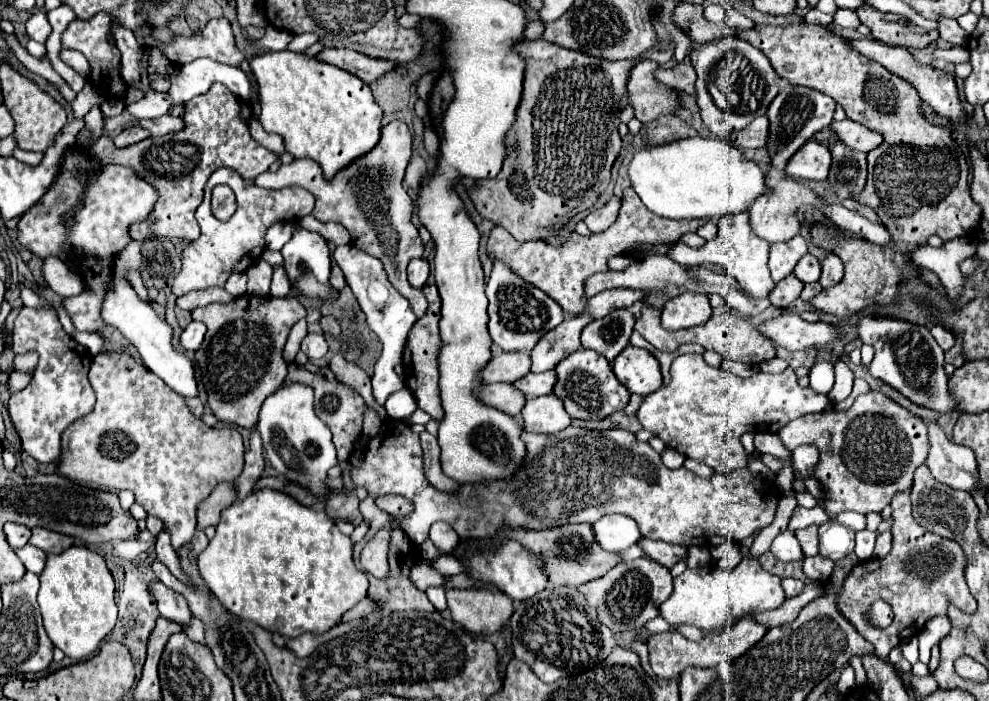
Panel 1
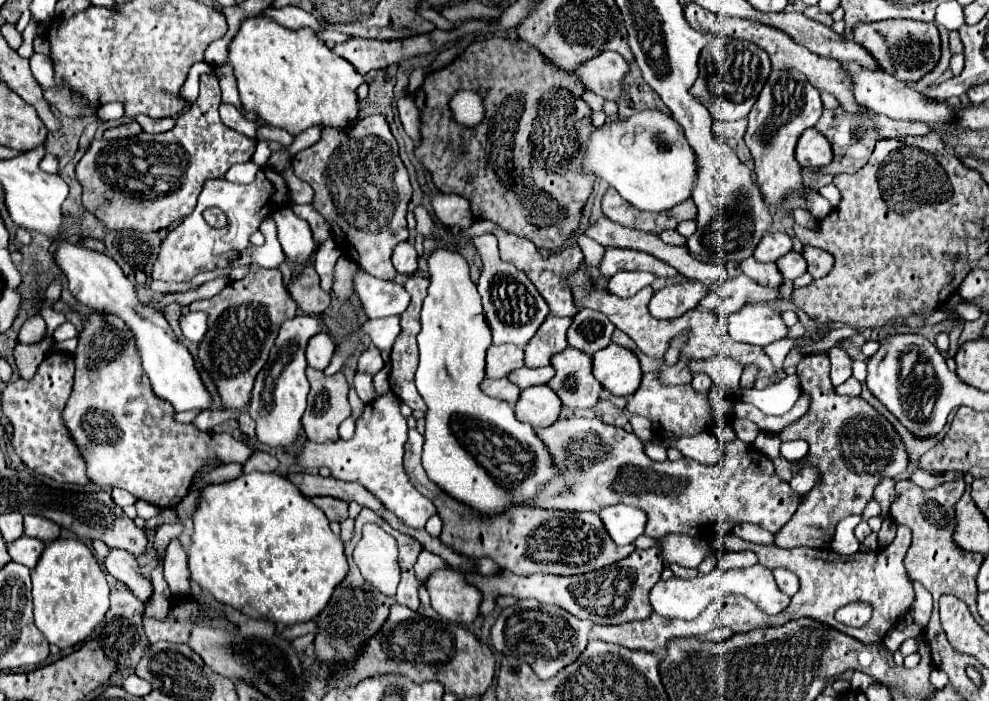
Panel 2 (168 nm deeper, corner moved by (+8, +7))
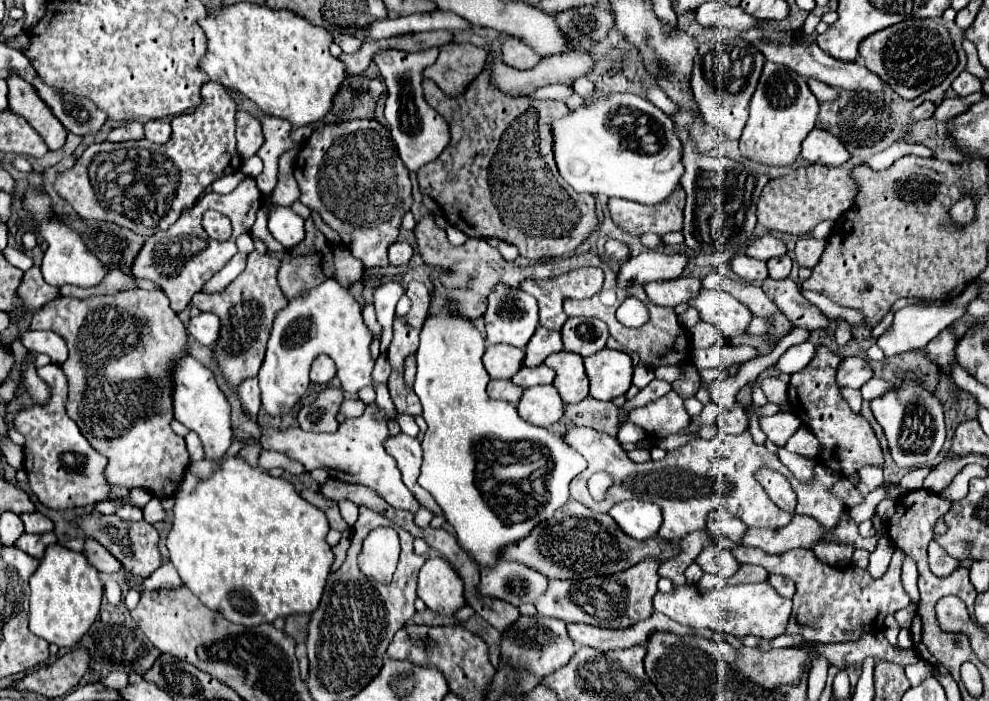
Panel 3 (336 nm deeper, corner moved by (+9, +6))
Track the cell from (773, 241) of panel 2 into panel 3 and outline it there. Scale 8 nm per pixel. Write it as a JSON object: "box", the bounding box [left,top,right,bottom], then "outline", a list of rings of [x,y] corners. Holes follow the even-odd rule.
{"box":[747,234,785,260],"outline":[[[765,234],[761,238],[757,238],[749,248],[747,248],[747,256],[755,258],[755,260],[769,260],[769,258],[775,258],[775,256],[783,256],[785,254],[785,244],[771,236],[771,234]]]}

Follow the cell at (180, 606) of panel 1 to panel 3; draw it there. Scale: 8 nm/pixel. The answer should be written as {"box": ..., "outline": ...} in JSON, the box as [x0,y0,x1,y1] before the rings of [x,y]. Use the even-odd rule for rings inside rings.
{"box":[85,538,123,574],"outline":[[[87,538],[85,540],[85,556],[89,558],[89,562],[99,572],[115,574],[115,572],[121,572],[123,570],[123,564],[109,550],[105,550],[97,540],[93,540],[93,538]]]}

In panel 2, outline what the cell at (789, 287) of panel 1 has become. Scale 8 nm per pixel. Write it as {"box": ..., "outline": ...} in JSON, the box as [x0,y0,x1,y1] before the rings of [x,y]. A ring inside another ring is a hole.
{"box":[740,257,782,287],"outline":[[[748,257],[746,261],[740,263],[740,269],[744,275],[758,281],[760,285],[768,285],[768,287],[782,285],[782,275],[780,275],[776,263],[758,263],[754,257]]]}

